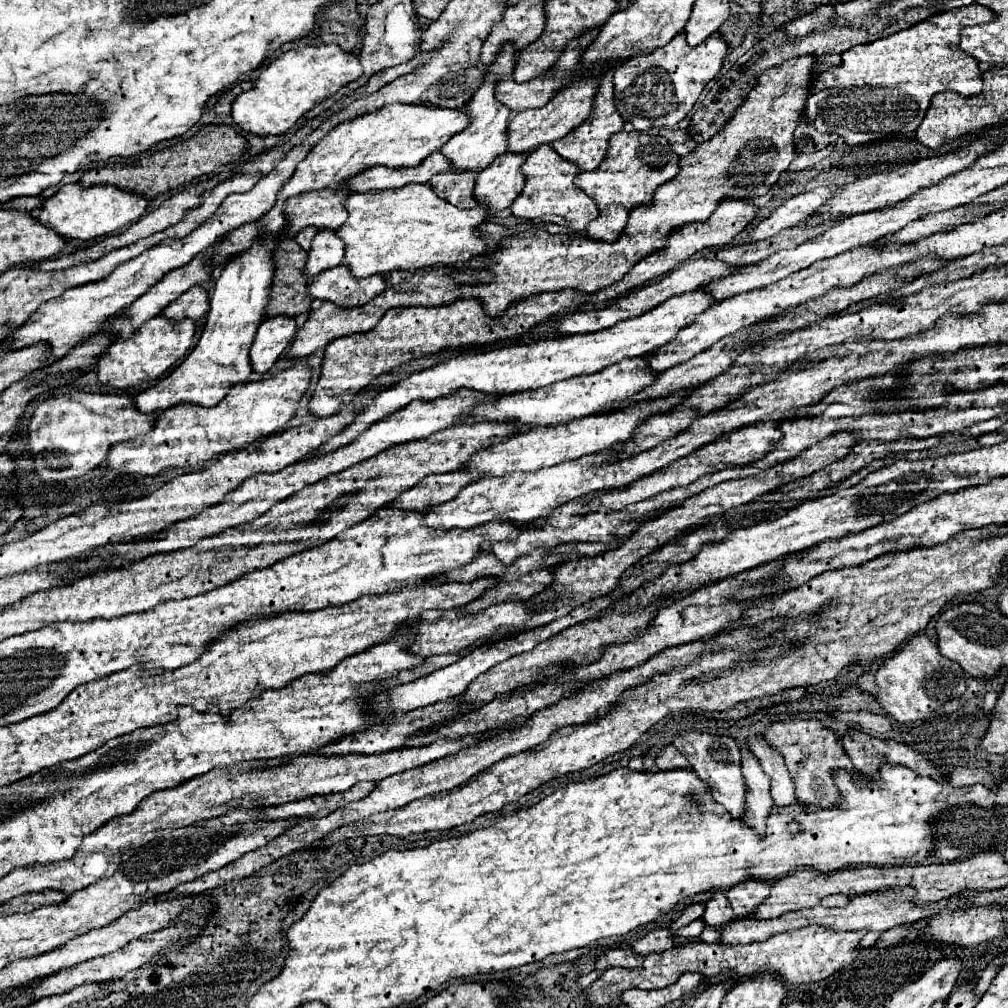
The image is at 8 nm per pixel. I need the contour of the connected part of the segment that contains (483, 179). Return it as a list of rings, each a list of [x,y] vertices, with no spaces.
[[[503,153],[495,157],[495,161],[477,175],[473,197],[477,197],[481,205],[489,205],[491,213],[507,209],[525,185],[525,177],[519,171],[525,157],[527,155],[517,153]]]

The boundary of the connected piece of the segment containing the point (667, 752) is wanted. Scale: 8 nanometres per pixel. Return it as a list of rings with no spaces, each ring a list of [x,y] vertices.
[[[673,745],[663,747],[655,763],[659,769],[691,769],[689,761],[685,761],[685,757]]]

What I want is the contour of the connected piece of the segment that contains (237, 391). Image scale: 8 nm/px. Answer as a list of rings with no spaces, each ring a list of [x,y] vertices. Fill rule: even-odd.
[[[297,361],[293,367],[259,381],[235,385],[225,399],[215,407],[175,405],[157,415],[153,431],[145,437],[135,437],[113,445],[107,457],[107,467],[131,475],[155,475],[167,467],[195,467],[211,457],[241,449],[257,439],[277,433],[295,415],[301,395],[309,389],[311,371]]]

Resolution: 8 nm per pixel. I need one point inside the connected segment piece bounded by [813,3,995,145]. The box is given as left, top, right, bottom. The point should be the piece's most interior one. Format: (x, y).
(881, 89)

